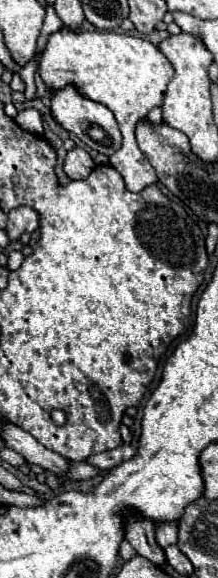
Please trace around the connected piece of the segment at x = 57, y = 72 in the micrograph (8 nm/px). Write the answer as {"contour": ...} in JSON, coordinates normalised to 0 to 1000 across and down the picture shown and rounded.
{"contour":[[[280,50],[225,64],[179,106],[179,130],[234,157],[335,147],[362,164],[472,178],[518,192],[564,230],[564,254],[509,272],[509,289],[555,299],[592,330],[638,334],[720,317],[693,282],[638,261],[619,244],[628,209],[656,206],[702,185],[748,178],[757,154],[794,133],[794,116],[702,74],[528,54]]]}

